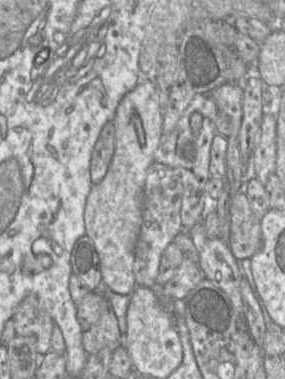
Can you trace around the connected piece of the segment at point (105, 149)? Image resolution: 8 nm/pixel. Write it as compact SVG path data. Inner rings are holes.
M113 122L106 123L93 147L90 164L89 178L91 185L99 184L105 177L115 150L115 127Z

